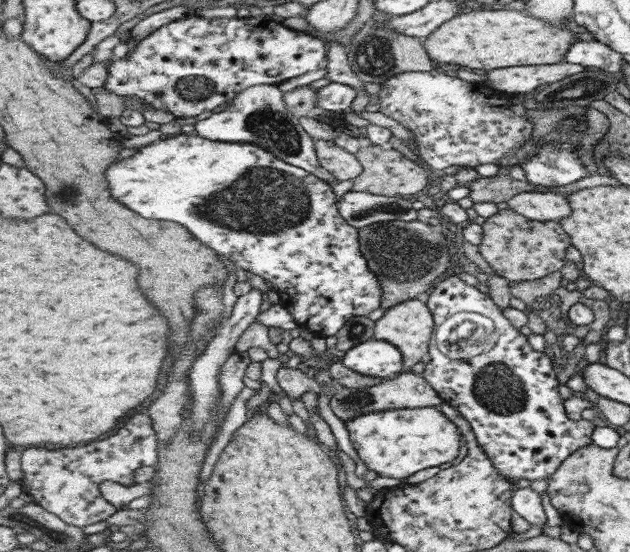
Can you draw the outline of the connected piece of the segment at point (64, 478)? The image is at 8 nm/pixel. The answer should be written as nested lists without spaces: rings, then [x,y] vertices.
[[[142,412],[132,416],[116,434],[85,446],[61,447],[58,450],[23,448],[22,469],[25,478],[20,482],[23,492],[64,522],[77,527],[108,520],[117,507],[106,501],[101,485],[112,481],[123,486],[135,486],[136,470],[154,466],[159,460],[159,436],[153,418]]]

